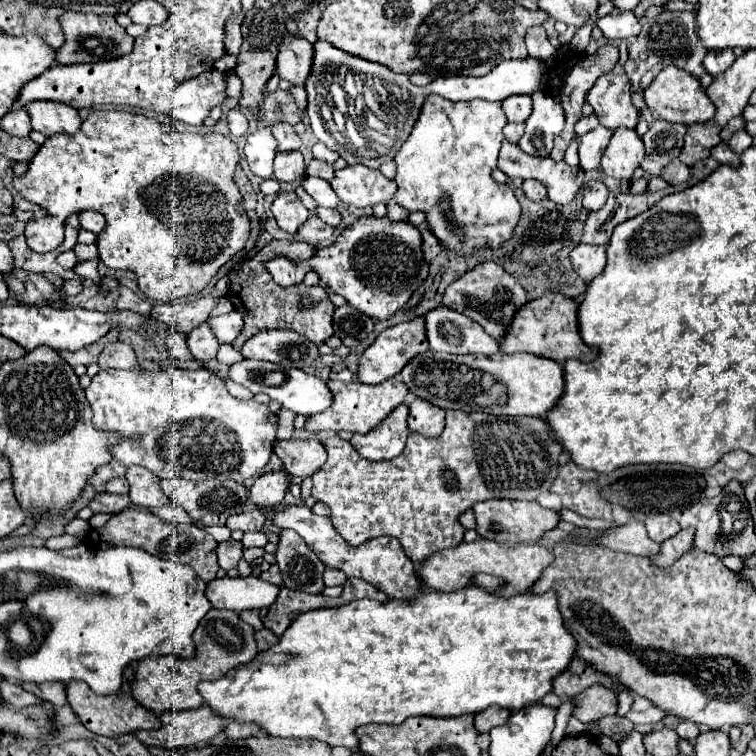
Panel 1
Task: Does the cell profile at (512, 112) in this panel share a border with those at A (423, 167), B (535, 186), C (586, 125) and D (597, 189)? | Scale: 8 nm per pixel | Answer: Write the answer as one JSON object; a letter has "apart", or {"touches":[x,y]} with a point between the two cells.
{"A":{"touches":[503,112]},"B":"apart","C":"apart","D":"apart"}

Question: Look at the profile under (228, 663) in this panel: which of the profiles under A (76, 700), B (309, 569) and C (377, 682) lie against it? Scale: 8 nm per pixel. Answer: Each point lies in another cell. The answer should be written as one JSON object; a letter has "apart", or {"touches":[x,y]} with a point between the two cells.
{"A":{"touches":[138,700]},"B":"apart","C":{"touches":[208,680]}}

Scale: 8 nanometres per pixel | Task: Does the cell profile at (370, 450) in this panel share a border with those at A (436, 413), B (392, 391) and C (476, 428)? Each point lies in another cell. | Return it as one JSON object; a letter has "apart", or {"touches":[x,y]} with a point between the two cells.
{"A":{"touches":[407,419]},"B":{"touches":[380,422]},"C":{"touches":[378,460]}}

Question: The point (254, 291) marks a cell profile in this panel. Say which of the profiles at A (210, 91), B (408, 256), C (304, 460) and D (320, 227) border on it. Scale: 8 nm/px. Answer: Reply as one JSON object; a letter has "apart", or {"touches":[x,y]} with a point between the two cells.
{"A":"apart","B":{"touches":[292,261]},"C":"apart","D":{"touches":[305,241]}}

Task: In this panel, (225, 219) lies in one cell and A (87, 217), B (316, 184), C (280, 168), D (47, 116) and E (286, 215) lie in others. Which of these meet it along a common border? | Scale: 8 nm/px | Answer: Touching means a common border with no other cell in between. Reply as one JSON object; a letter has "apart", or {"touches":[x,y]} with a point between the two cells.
{"A":{"touches":[100,213]},"B":"apart","C":"apart","D":{"touches":[67,133]},"E":"apart"}

